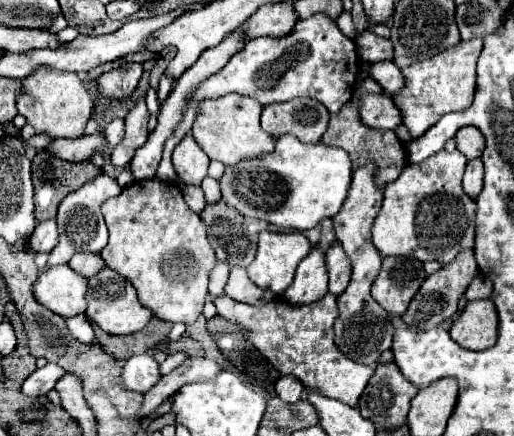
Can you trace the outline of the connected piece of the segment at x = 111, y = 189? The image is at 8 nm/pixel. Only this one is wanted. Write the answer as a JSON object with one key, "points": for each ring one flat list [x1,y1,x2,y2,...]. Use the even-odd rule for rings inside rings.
{"points":[[102,173,96,179,84,183,78,191,74,191,74,193,70,193,70,195,64,197,64,201,58,207,58,215,56,215,60,241,52,249,52,253,48,257,48,267,68,263,74,253,100,253,104,249,104,245,108,241,108,229,106,229,100,205,108,197,120,195,120,191,122,191,122,187,116,183,116,179,112,179,112,177,108,177,108,175]]}

